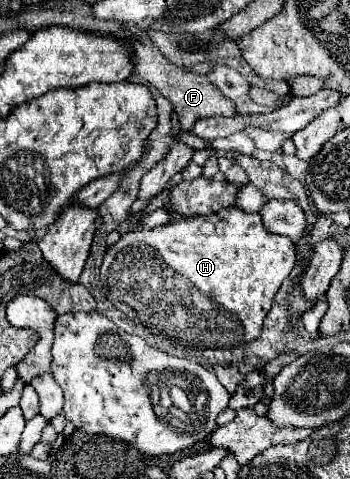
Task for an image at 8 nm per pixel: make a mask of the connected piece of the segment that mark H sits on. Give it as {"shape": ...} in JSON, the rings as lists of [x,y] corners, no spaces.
{"shape":[[[231,206],[209,216],[175,218],[163,226],[139,228],[123,234],[121,240],[105,252],[101,286],[111,304],[139,324],[155,324],[155,330],[161,330],[163,338],[187,348],[233,348],[261,334],[263,318],[267,310],[271,310],[273,298],[293,266],[295,248],[291,238],[269,232],[259,214],[249,214]]]}

